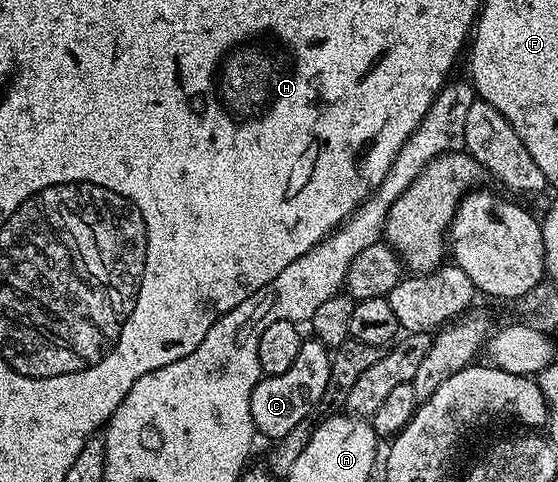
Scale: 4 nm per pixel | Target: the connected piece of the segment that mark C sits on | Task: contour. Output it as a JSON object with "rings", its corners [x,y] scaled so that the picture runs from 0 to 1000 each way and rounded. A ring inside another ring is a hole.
{"rings":[[[547,705],[534,722],[527,755],[498,780],[468,782],[464,797],[448,822],[448,859],[452,876],[468,902],[500,913],[543,871],[554,865],[566,840],[581,834],[581,815],[591,797],[591,755],[595,734],[590,720],[565,705]]]}

